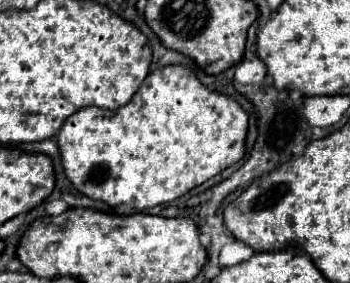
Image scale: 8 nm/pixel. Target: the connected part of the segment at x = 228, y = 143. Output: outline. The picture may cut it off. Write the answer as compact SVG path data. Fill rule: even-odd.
M166 65L152 71L132 101L116 111L86 107L72 113L56 141L62 153L62 163L66 177L72 185L88 195L90 199L100 199L112 207L128 203L136 211L170 203L182 197L190 189L202 185L210 177L218 175L226 167L238 163L246 153L248 135L248 113L240 103L224 93L216 93L194 75L186 65Z

